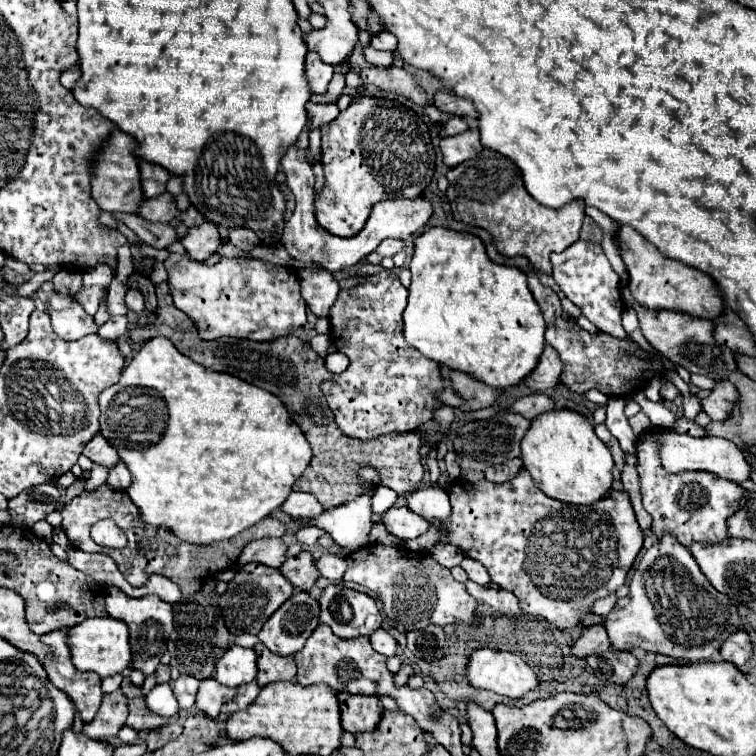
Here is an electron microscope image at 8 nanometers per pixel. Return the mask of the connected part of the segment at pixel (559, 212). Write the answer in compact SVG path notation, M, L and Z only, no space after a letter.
M483 149L479 157L459 163L447 173L447 199L453 219L481 227L493 235L493 245L503 257L527 257L531 265L545 275L551 275L549 255L565 251L579 239L579 229L585 217L585 203L575 199L561 209L549 209L537 203L525 189L517 165L493 149Z

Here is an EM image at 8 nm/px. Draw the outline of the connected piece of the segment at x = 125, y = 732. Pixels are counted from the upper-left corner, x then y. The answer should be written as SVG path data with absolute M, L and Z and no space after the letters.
M123 727L119 731L119 741L121 741L121 745L135 745L139 741L139 733L131 727Z

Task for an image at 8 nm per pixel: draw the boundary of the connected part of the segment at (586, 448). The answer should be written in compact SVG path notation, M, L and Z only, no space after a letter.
M553 409L533 419L527 435L521 439L521 459L535 485L551 499L571 505L593 505L611 491L611 453L595 435L593 425L575 411Z

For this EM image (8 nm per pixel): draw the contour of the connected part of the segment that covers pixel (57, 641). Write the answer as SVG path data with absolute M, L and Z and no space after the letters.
M65 631L45 633L41 641L51 647L51 657L43 661L49 681L69 695L83 723L89 723L101 705L101 677L97 673L81 673L73 667Z

